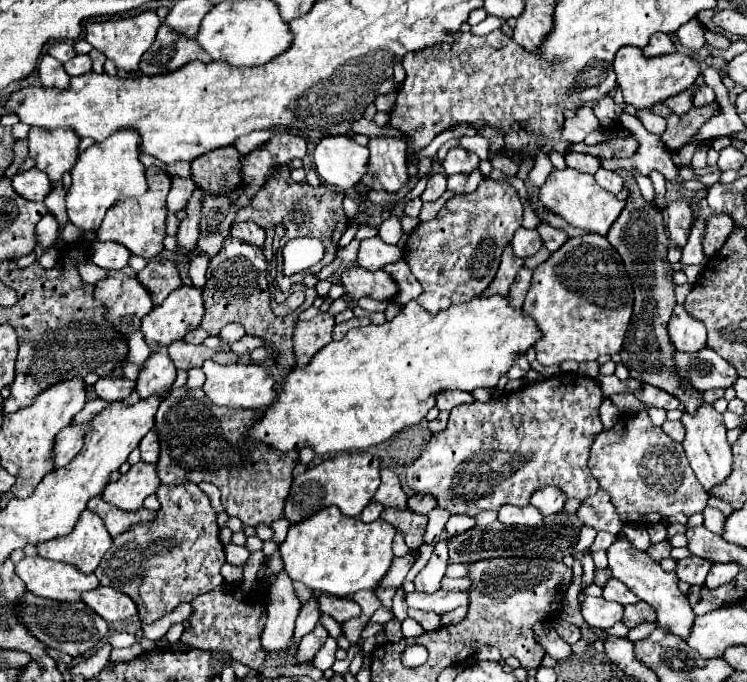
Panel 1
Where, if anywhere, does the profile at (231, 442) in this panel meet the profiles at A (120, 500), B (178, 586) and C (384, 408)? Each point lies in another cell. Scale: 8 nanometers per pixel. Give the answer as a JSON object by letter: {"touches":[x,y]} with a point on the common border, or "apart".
{"A":{"touches":[157,475]},"B":{"touches":[179,484]},"C":{"touches":[262,444]}}

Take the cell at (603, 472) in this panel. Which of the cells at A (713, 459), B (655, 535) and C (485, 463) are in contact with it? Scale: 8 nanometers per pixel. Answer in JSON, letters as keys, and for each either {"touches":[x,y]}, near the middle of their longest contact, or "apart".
{"A":{"touches":[692,469]},"B":{"touches":[654,523]},"C":{"touches":[588,457]}}

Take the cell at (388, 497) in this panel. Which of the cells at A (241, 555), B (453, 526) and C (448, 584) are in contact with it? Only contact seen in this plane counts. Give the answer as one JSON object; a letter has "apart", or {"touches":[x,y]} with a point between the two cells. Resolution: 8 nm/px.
{"A":"apart","B":"apart","C":"apart"}

